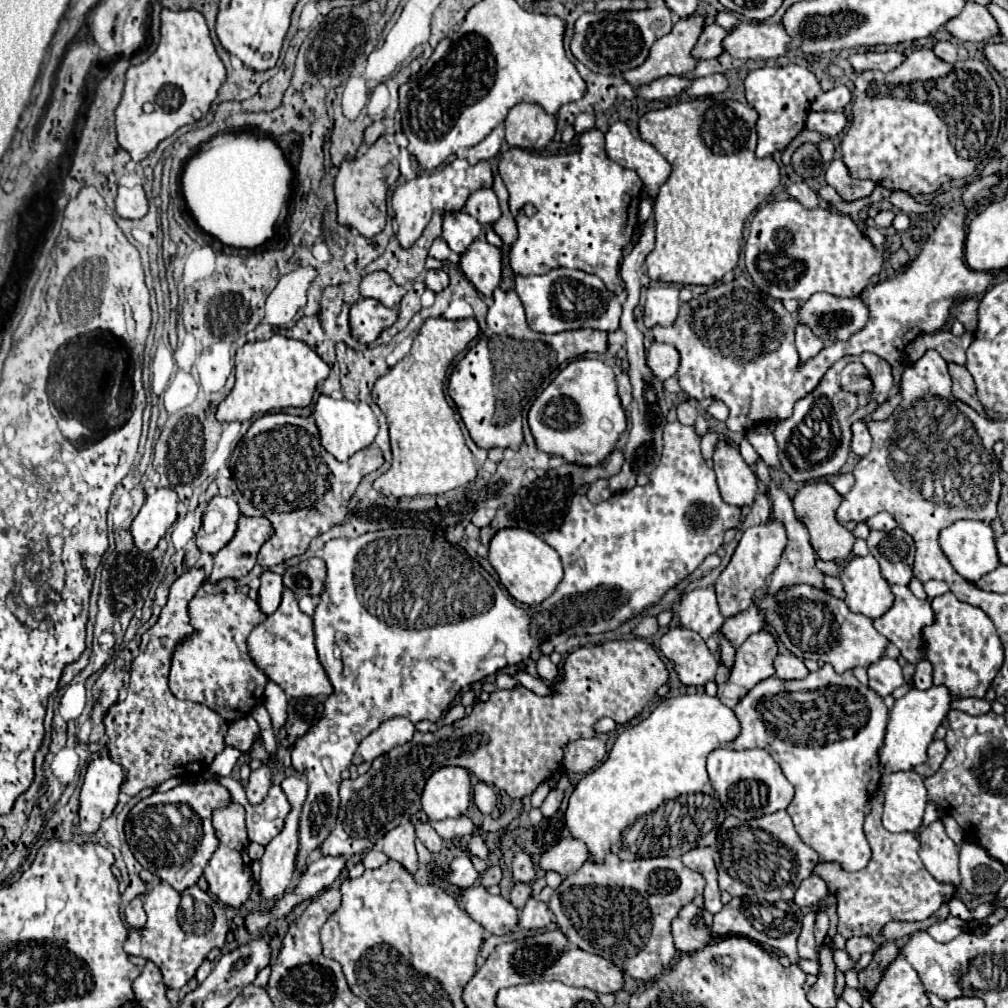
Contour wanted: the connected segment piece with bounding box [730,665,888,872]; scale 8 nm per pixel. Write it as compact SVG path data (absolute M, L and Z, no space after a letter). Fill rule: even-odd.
M822 665L818 671L810 673L800 681L782 681L776 677L768 677L760 681L740 703L734 707L734 713L740 721L740 735L730 743L730 749L750 749L750 739L756 747L764 751L772 751L772 757L782 767L786 779L796 789L792 803L788 805L788 813L796 825L800 839L818 851L820 859L830 863L839 863L848 872L866 867L872 851L864 837L864 807L870 801L872 793L878 791L880 785L880 763L878 751L884 743L888 709L884 701L870 689L864 687L852 671L838 675L830 665ZM792 741L826 741L826 745L792 745Z

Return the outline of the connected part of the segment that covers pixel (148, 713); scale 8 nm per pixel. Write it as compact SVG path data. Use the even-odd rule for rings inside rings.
M190 569L172 583L168 603L162 607L158 621L142 635L140 655L132 661L126 699L114 703L104 715L110 757L124 767L126 775L126 783L122 783L120 791L130 797L144 787L156 787L170 777L196 773L196 769L198 773L206 771L212 759L224 749L228 723L202 703L176 699L166 683L174 647L192 633L186 615L188 601L196 595L204 579L204 569Z

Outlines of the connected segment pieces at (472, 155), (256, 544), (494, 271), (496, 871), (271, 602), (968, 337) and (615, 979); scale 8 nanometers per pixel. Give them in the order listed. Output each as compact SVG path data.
M498 125L486 139L482 139L478 145L470 147L468 149L468 163L476 165L480 161L486 161L486 159L494 159L500 151L500 145L504 141L504 125Z
M246 517L238 521L236 535L214 555L210 583L222 579L242 579L254 565L262 543L272 535L272 525L264 517Z
M476 239L476 243L460 255L460 269L482 295L492 297L492 291L500 283L500 249L490 245L486 239Z
M490 865L484 875L480 875L480 885L482 887L492 887L492 885L498 885L502 879L502 871L498 865Z
M264 571L260 577L260 589L258 589L258 605L264 615L272 615L278 609L282 591L284 591L282 577L272 571Z
M950 331L924 333L924 335L918 335L912 343L908 343L908 347L904 349L904 361L914 363L924 355L924 351L934 349L948 363L954 361L958 365L964 365L966 363L966 349L972 343L972 339L974 339L972 333L964 333L962 337L956 337Z
M570 947L544 971L544 981L562 981L574 987L588 987L596 993L616 993L622 989L624 973L604 957Z

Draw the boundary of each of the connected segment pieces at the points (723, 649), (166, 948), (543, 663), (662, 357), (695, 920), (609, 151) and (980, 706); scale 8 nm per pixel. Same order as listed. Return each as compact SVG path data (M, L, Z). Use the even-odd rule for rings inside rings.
M720 633L716 635L716 639L718 639L718 645L720 645L720 663L726 669L732 669L732 663L734 663L734 647Z
M164 881L160 885L156 885L150 893L144 895L144 909L148 915L146 925L142 929L130 927L128 939L124 941L126 953L150 959L160 967L160 971L164 975L164 985L168 989L184 987L194 977L196 969L206 959L208 951L214 947L218 947L218 949L224 947L226 933L228 933L228 921L226 921L224 909L208 893L198 895L198 901L196 901L198 921L180 921L178 915L182 909L184 895L188 895L188 891L186 893L174 891L174 887Z
M542 655L542 657L538 659L538 675L540 675L544 681L554 683L554 681L558 679L558 667L556 667L546 655Z
M652 343L646 355L646 363L650 367L650 371L660 379L668 379L672 375L676 375L678 365L680 365L680 355L672 345L664 345L664 343Z
M688 903L680 909L672 923L672 935L678 951L694 953L712 941L712 915L708 913L708 925L704 923L702 915L704 911L694 903Z
M614 123L606 133L606 155L622 167L634 169L642 179L642 191L654 201L670 175L670 163L648 143L632 137L624 123Z
M954 699L952 709L960 709L968 715L984 715L990 711L990 703L986 699Z

